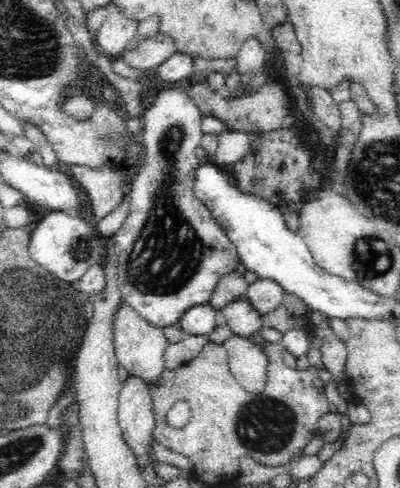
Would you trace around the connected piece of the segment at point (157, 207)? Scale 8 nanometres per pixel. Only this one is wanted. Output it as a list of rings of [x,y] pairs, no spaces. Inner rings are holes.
[[[172,86],[168,90],[162,90],[156,96],[154,104],[144,112],[144,124],[146,124],[146,130],[144,130],[144,136],[142,136],[144,138],[144,166],[140,168],[140,174],[132,180],[132,194],[130,194],[130,200],[126,200],[130,204],[128,220],[122,226],[122,230],[118,230],[116,242],[114,242],[114,246],[116,246],[116,264],[118,264],[118,268],[116,268],[118,270],[116,272],[116,280],[118,280],[118,286],[120,286],[122,298],[124,298],[124,302],[128,306],[132,306],[142,318],[146,318],[154,326],[166,328],[166,326],[172,326],[172,324],[176,326],[178,320],[182,318],[182,314],[186,314],[190,308],[210,304],[220,278],[224,278],[226,274],[230,274],[230,272],[236,270],[236,266],[240,262],[240,254],[238,254],[236,246],[226,238],[226,232],[224,232],[222,224],[214,224],[214,216],[210,214],[210,210],[206,206],[202,206],[202,202],[198,202],[198,198],[194,198],[194,170],[198,170],[198,166],[200,166],[200,160],[196,160],[196,150],[202,146],[202,138],[206,134],[204,134],[204,116],[202,116],[202,110],[192,100],[190,90],[184,88],[184,86]]]

